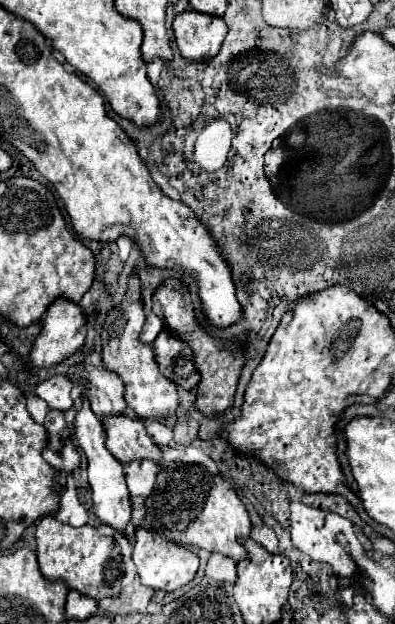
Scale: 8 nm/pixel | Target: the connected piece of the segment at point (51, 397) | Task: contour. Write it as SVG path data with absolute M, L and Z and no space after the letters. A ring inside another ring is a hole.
M54 375L36 387L36 395L48 403L50 409L68 411L72 407L70 391L74 387L74 381L68 375Z

